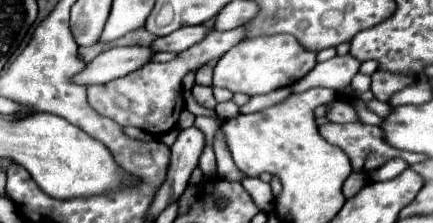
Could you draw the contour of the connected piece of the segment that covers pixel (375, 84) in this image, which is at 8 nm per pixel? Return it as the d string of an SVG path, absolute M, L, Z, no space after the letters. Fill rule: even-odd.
M376 71L372 75L372 93L376 99L380 101L388 101L388 97L396 91L400 91L402 87L410 85L412 81L416 81L416 77L412 75L394 75L394 73L384 73L384 71Z

